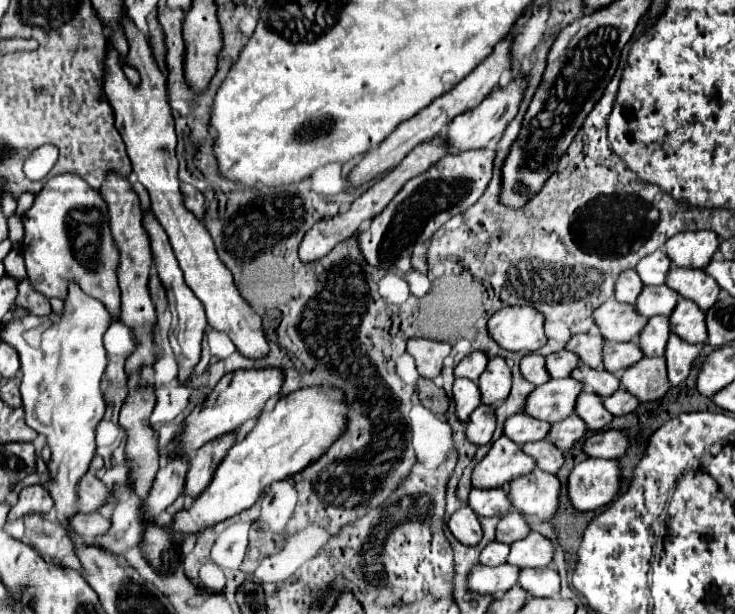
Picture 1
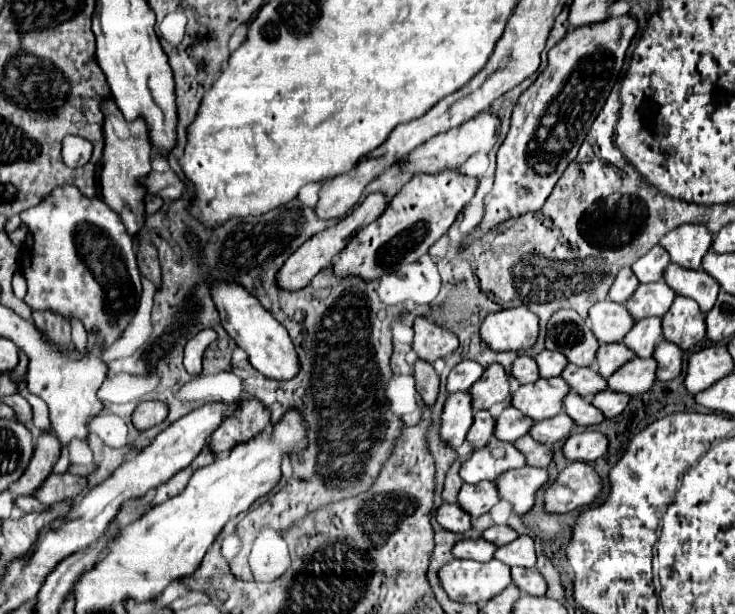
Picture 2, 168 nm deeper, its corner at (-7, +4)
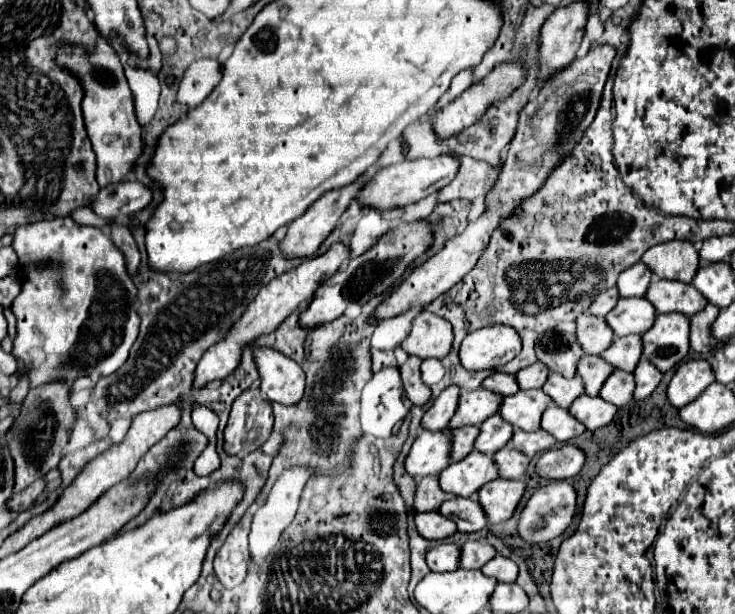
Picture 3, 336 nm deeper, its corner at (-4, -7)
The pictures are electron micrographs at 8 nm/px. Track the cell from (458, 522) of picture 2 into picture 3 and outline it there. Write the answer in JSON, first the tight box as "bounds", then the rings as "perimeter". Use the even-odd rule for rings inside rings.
{"bounds":[414,513,458,541],"perimeter":[[[416,513],[414,521],[416,521],[418,533],[424,535],[426,539],[442,541],[458,531],[456,523],[452,523],[450,519],[444,519],[444,515],[440,513]]]}

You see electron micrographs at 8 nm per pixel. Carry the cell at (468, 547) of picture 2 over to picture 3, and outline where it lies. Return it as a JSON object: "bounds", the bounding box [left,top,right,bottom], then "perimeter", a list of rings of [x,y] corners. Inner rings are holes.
{"bounds":[426,543,460,571],"perimeter":[[[440,543],[428,551],[426,563],[432,571],[452,571],[460,563],[460,547],[454,543]]]}

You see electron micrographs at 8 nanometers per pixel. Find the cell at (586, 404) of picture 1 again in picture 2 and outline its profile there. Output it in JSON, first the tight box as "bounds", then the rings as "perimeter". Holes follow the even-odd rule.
{"bounds":[563,392,603,426],"perimeter":[[[569,392],[563,400],[563,410],[573,418],[577,426],[595,426],[603,422],[603,414],[595,406],[575,392]]]}

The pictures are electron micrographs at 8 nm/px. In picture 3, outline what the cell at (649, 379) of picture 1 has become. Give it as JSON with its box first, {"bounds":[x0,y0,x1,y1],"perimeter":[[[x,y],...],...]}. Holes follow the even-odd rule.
{"bounds":[600,369,636,407],"perimeter":[[[616,369],[608,381],[604,383],[604,387],[600,389],[600,397],[616,407],[622,407],[626,403],[632,401],[634,397],[634,389],[636,389],[636,383],[634,383],[634,373],[628,373],[628,371],[620,371]]]}

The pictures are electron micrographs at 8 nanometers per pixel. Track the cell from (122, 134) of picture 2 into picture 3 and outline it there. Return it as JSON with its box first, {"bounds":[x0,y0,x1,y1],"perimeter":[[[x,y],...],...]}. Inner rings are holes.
{"bounds":[56,39,142,187],"perimeter":[[[98,39],[94,53],[86,53],[80,47],[60,45],[56,63],[68,67],[70,71],[76,71],[76,75],[80,75],[80,81],[84,83],[86,95],[82,101],[82,111],[84,111],[88,137],[98,157],[98,171],[96,171],[98,185],[106,187],[124,181],[126,175],[134,171],[136,159],[142,155],[142,127],[136,119],[134,97],[128,87],[126,75],[122,71],[120,59],[116,57],[116,53],[108,43]]]}

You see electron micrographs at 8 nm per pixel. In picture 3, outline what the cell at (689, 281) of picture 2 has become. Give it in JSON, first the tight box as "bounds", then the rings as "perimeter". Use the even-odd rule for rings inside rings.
{"bounds":[646,279,706,315],"perimeter":[[[654,279],[646,293],[648,301],[656,307],[658,313],[684,313],[684,315],[696,315],[706,307],[704,295],[696,291],[694,285],[680,283],[680,281],[666,281],[666,279]]]}

